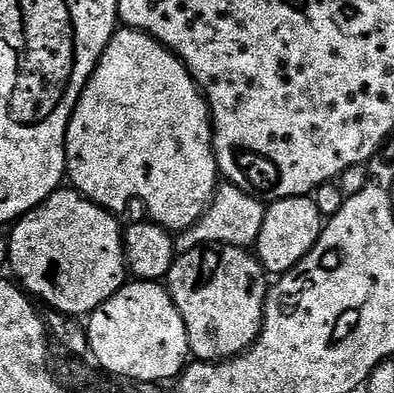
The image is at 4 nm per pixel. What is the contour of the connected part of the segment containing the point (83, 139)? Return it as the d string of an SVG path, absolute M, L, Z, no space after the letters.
M125 27L119 28L112 35L112 39L108 43L108 47L102 53L102 57L98 60L98 65L94 68L94 74L88 79L88 83L84 87L84 91L78 97L78 105L74 109L74 114L72 119L68 123L68 131L66 132L66 177L68 178L69 184L73 188L77 189L87 201L94 201L95 204L99 205L102 209L108 209L111 213L115 215L122 215L122 212L129 207L130 201L139 201L140 204L146 208L145 216L149 218L153 224L161 225L163 229L167 231L183 231L185 229L190 229L202 216L205 215L206 209L209 208L210 203L214 200L214 194L220 185L220 174L218 171L218 160L214 157L214 138L212 136L212 122L210 119L210 107L206 104L205 96L201 89L199 89L198 84L194 82L194 77L191 73L186 70L186 65L183 61L178 58L178 56L173 53L171 49L167 49L165 45L160 44L159 41L154 37L150 37L147 33L141 33L139 29L127 29Z

